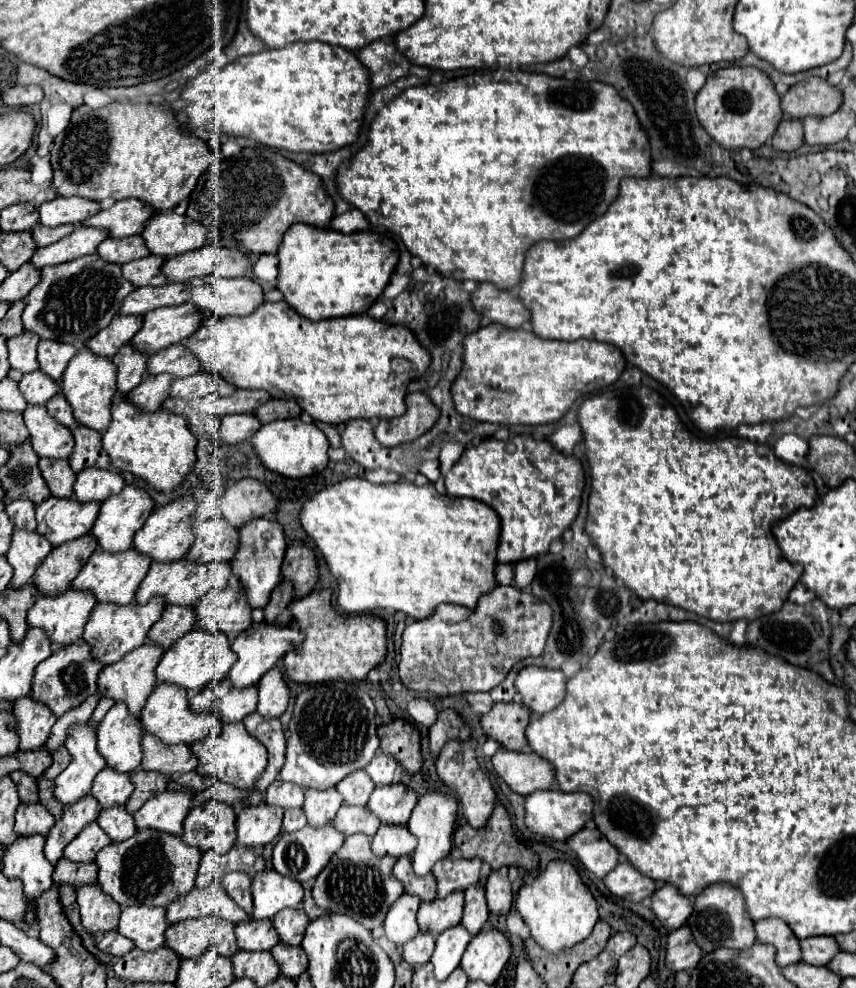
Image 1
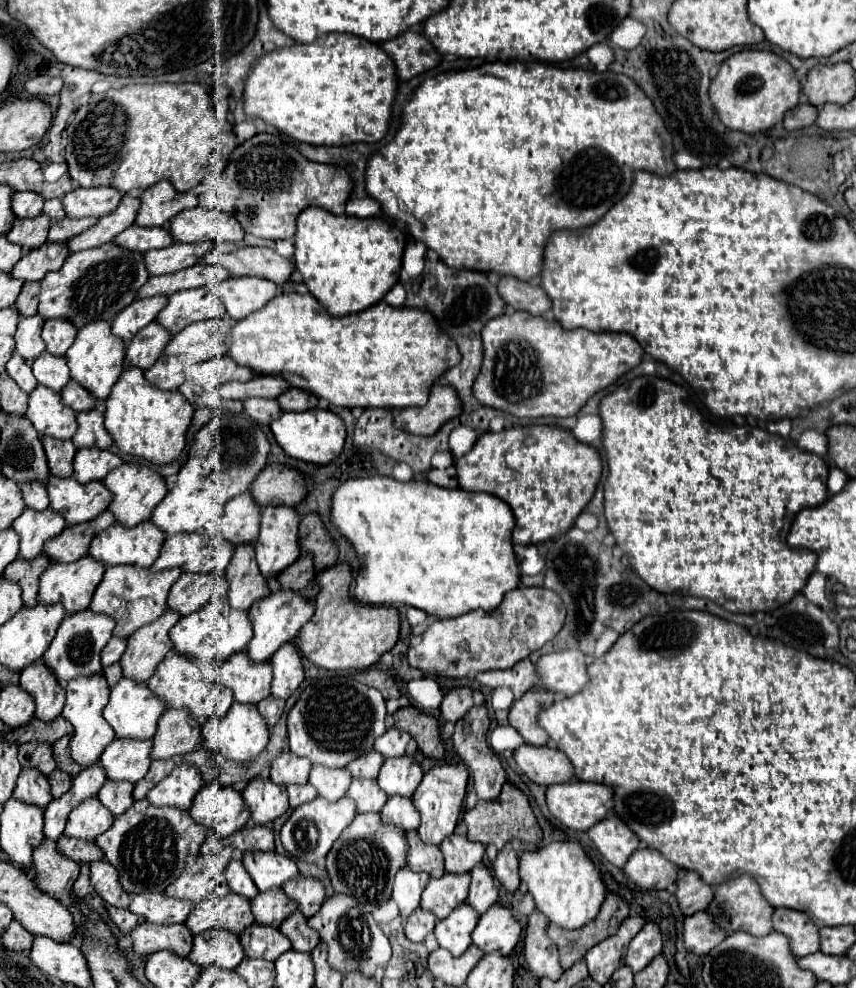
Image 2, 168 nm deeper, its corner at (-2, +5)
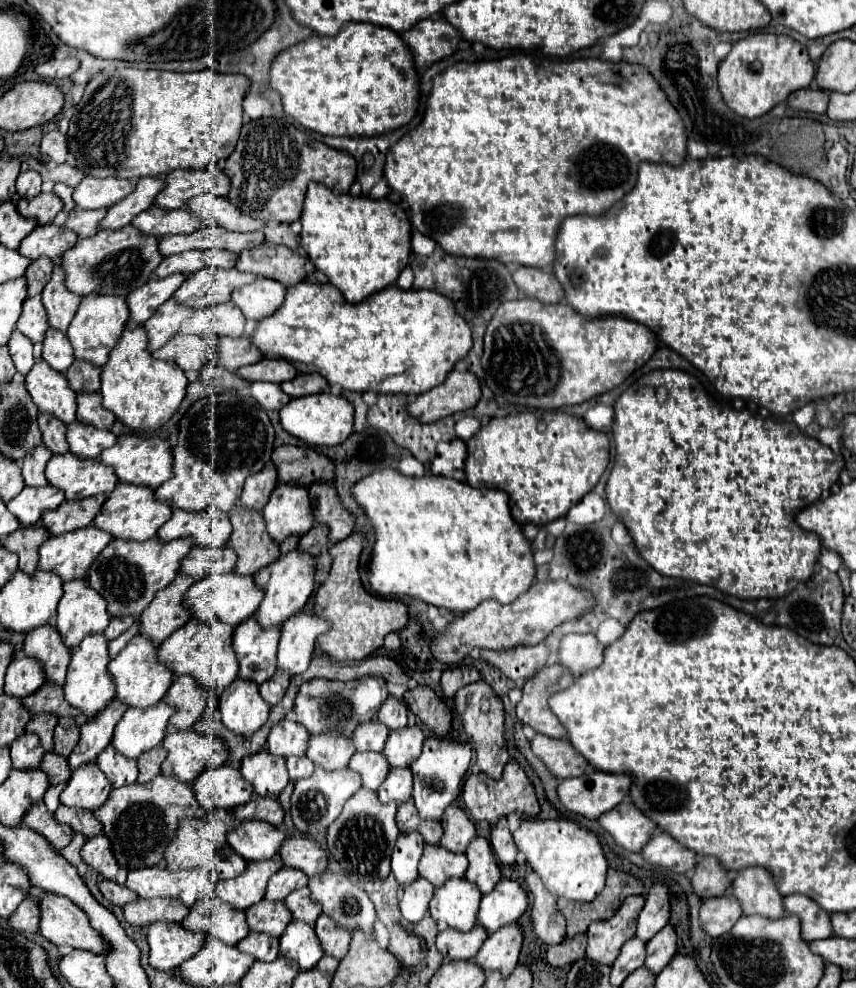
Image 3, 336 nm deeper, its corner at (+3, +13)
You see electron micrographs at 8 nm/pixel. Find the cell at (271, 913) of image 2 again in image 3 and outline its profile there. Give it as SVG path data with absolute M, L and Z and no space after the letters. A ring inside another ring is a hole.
M286 867L286 869L280 869L274 877L270 877L264 897L270 901L282 901L282 899L286 899L286 895L290 895L292 891L306 887L306 885L308 885L306 873Z

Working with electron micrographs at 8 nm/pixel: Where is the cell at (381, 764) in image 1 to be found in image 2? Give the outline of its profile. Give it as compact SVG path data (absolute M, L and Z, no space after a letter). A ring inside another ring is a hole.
M391 727L387 733L383 733L377 741L375 741L375 751L381 753L385 759L391 759L391 757L401 757L405 755L405 749L409 745L411 737L395 727Z

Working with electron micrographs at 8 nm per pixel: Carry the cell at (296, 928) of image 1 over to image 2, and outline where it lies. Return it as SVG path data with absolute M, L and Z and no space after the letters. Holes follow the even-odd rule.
M295 877L291 883L287 883L287 887L283 887L285 895L297 903L297 909L301 911L301 915L305 919L313 917L323 899L325 899L325 891L323 885L317 879L307 879L307 877Z

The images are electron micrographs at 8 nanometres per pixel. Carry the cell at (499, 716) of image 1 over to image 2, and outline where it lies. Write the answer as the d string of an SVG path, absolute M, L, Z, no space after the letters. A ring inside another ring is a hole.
M527 691L521 699L517 699L509 709L509 725L517 729L517 733L523 737L527 745L545 745L547 733L537 725L537 715L541 707L545 709L549 703L553 703L555 695L551 691Z

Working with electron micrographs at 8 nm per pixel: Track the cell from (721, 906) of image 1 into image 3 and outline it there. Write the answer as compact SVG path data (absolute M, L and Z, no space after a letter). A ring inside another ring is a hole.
M748 867L740 871L734 879L732 893L740 901L744 915L762 915L770 919L784 915L782 895L776 889L772 873L764 867Z

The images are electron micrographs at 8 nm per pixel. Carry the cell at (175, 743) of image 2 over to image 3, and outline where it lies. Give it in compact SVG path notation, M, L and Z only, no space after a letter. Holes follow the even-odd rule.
M178 675L166 693L166 701L176 707L176 713L170 717L170 727L178 731L192 729L212 695L214 693L198 685L192 675Z

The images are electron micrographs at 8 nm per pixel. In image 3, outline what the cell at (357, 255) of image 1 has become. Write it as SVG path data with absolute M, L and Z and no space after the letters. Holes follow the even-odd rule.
M310 183L300 223L300 245L316 269L328 275L330 283L338 287L350 303L360 303L396 283L400 271L408 265L412 225L406 211L388 197L352 197L350 193L332 191L322 183Z

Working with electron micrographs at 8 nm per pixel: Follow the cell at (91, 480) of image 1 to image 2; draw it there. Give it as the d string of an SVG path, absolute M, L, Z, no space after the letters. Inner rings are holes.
M79 449L75 455L75 479L79 483L91 483L91 481L103 481L107 473L121 467L121 457L111 451L99 451L99 449Z

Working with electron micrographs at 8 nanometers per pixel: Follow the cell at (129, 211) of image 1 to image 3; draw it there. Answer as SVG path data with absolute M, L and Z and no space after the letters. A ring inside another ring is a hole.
M216 165L198 171L176 169L170 171L170 175L166 175L166 189L160 191L154 203L162 209L182 209L196 195L202 193L228 195L228 191L230 191L230 179Z

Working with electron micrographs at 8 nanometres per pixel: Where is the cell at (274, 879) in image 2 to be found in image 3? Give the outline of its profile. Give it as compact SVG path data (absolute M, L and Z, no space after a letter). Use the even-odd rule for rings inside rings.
M246 819L232 827L226 839L246 861L262 861L280 851L282 841L286 839L286 831L262 819Z

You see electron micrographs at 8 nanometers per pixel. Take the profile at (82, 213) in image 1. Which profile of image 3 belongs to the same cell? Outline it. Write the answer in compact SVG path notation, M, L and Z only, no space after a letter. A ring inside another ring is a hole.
M86 177L74 189L74 201L82 209L98 209L98 207L112 207L126 195L130 195L136 187L134 179L98 179Z

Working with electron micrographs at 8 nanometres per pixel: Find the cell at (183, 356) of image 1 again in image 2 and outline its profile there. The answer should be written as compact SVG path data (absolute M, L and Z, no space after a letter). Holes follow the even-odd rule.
M223 317L193 323L191 327L185 327L179 335L173 335L173 339L163 349L163 355L185 355L193 361L213 359L215 355L223 355L227 351L223 337L227 337L229 329L231 323Z

